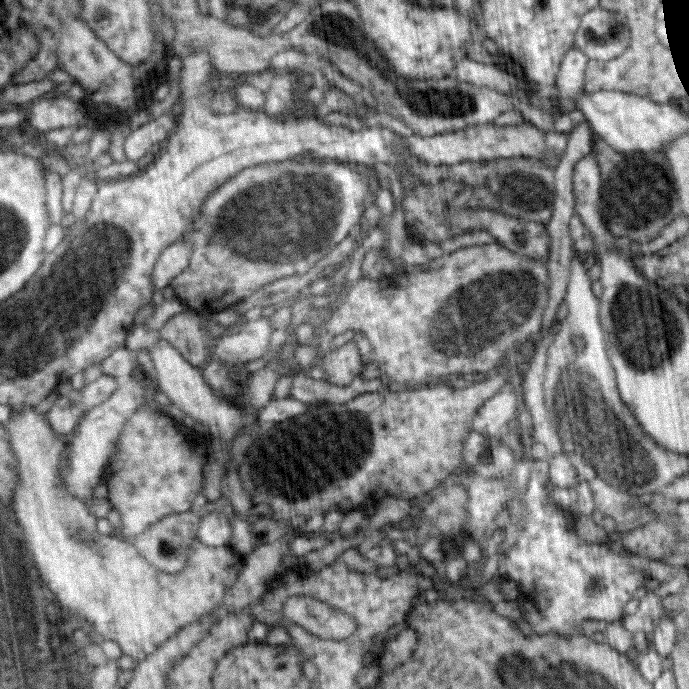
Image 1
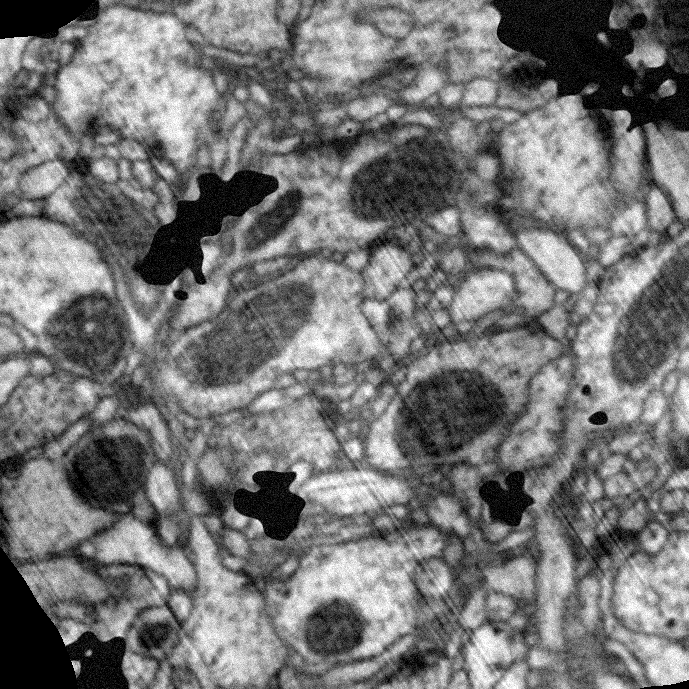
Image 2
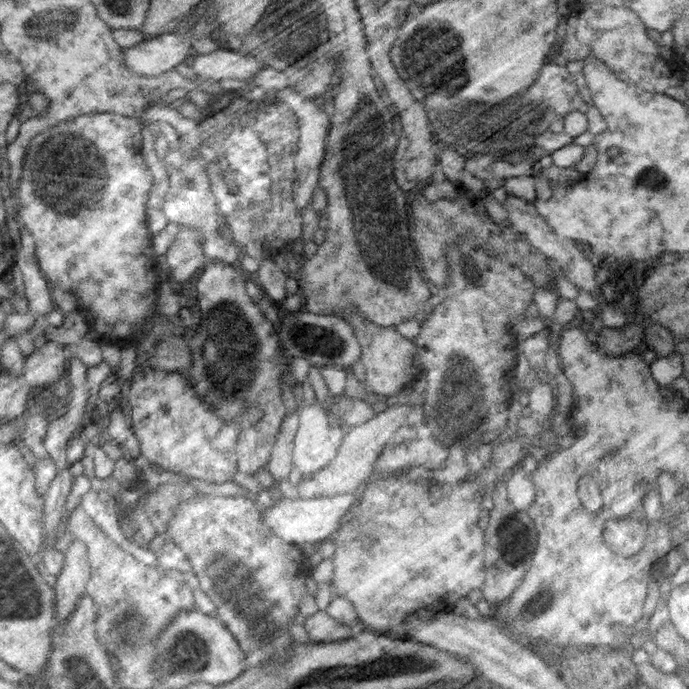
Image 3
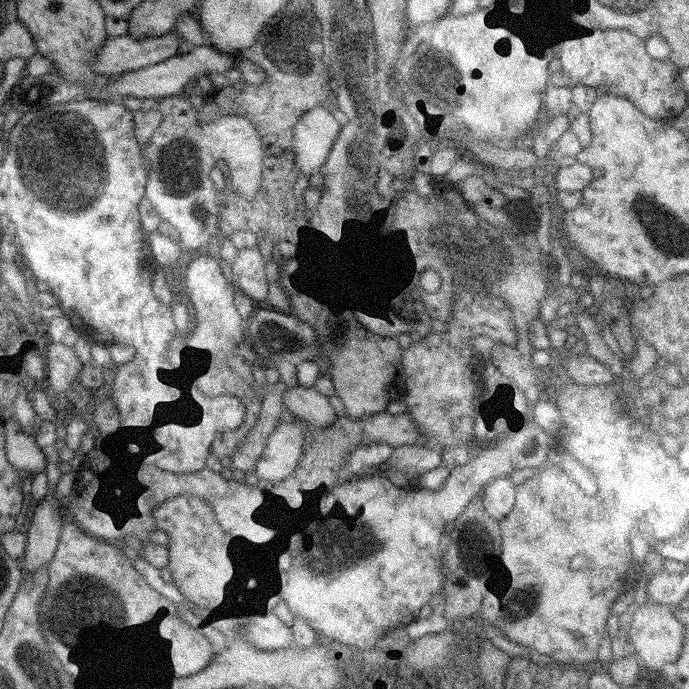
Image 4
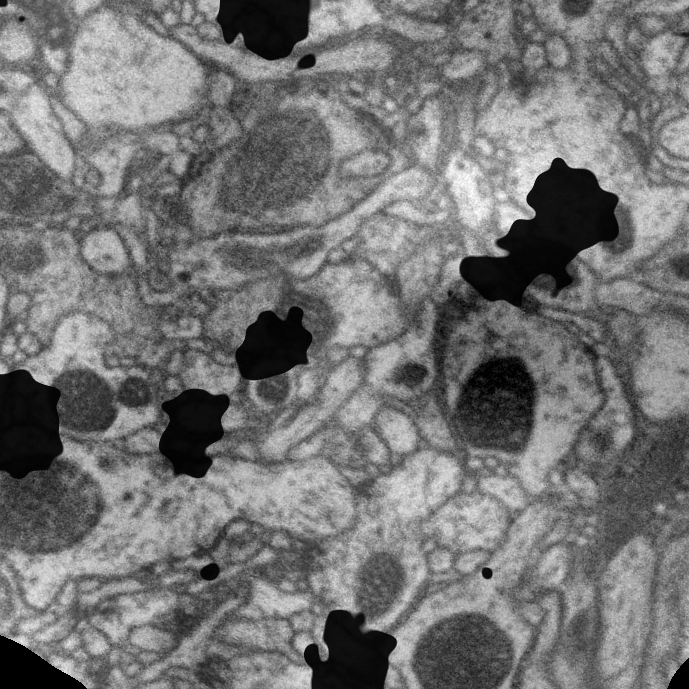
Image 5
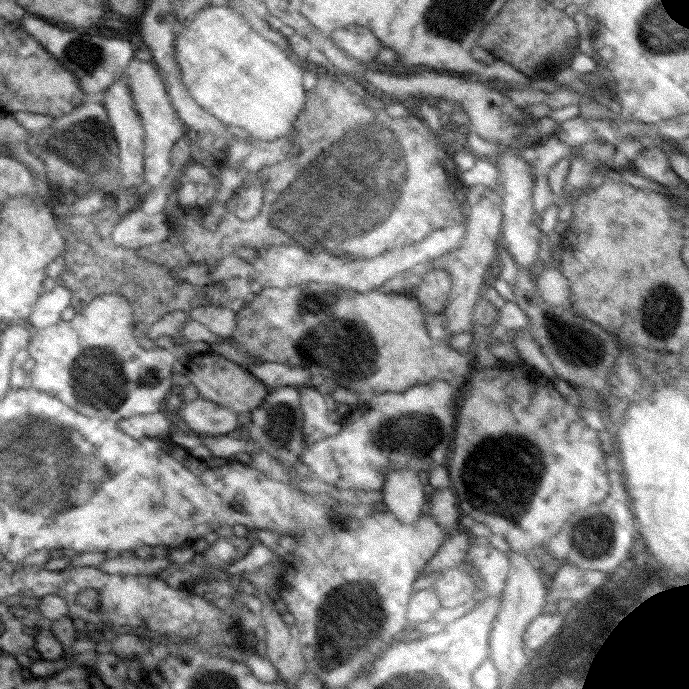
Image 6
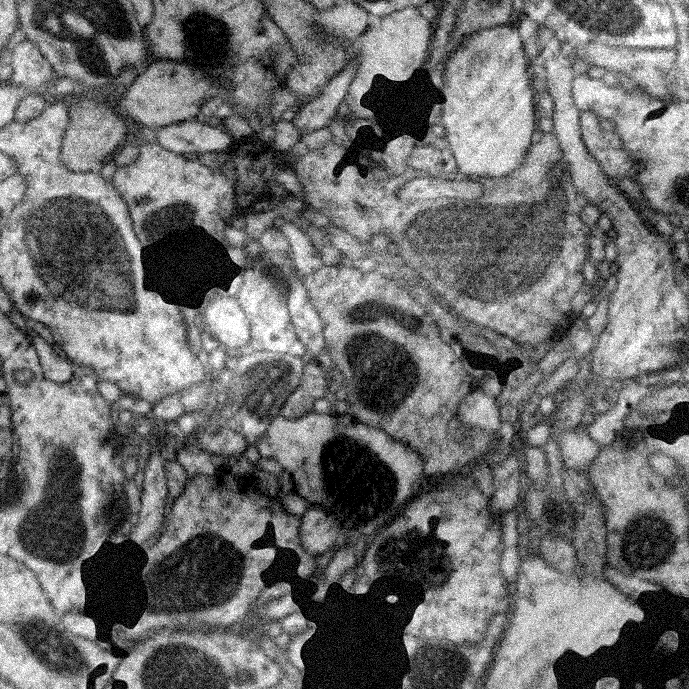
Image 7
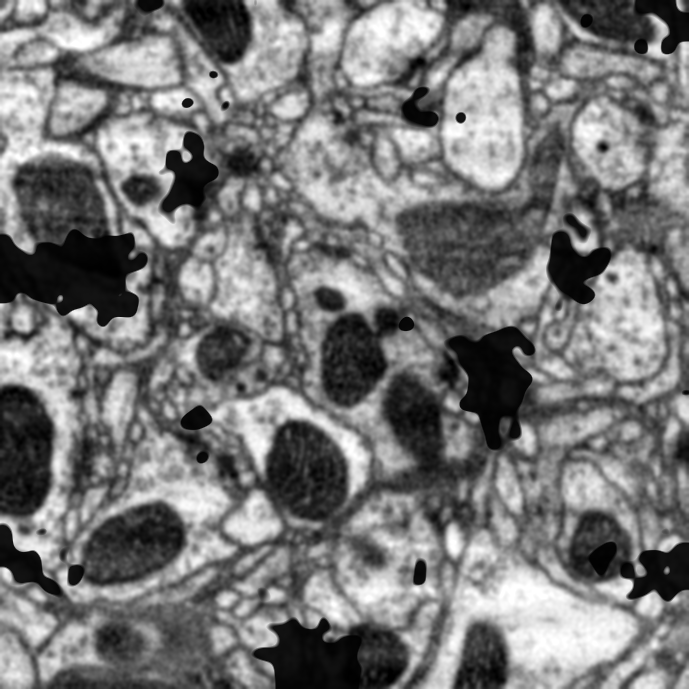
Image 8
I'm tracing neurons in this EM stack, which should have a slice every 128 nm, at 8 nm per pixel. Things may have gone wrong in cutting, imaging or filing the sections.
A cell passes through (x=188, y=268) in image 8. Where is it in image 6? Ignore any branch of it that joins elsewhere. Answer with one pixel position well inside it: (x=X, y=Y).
(x=201, y=415)

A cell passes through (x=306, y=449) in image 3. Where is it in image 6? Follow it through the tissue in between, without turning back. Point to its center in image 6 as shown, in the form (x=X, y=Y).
(x=404, y=492)

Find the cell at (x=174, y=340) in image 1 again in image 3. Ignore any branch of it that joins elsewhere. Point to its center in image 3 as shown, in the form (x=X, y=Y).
(x=358, y=455)

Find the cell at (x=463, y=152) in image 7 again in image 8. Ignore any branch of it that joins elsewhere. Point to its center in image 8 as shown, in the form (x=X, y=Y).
(x=483, y=122)

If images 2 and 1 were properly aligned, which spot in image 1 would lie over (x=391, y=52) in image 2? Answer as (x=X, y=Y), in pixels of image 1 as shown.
(x=312, y=583)

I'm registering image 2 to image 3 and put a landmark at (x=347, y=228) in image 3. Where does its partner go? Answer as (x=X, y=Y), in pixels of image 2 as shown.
(x=284, y=348)

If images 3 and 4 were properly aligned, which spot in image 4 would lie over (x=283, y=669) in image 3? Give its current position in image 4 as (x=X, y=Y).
(x=240, y=669)

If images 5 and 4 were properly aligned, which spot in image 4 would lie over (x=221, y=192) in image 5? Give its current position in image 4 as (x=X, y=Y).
(x=423, y=211)

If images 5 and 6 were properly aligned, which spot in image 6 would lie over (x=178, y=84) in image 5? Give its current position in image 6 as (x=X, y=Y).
(x=266, y=89)

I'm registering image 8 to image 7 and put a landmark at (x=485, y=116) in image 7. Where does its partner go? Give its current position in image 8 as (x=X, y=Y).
(x=478, y=111)

